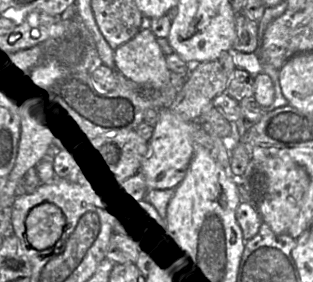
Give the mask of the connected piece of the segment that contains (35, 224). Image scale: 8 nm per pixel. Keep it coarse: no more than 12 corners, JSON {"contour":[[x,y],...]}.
{"contour":[[54,204],[32,208],[27,242],[42,251],[56,244],[65,226]]}

